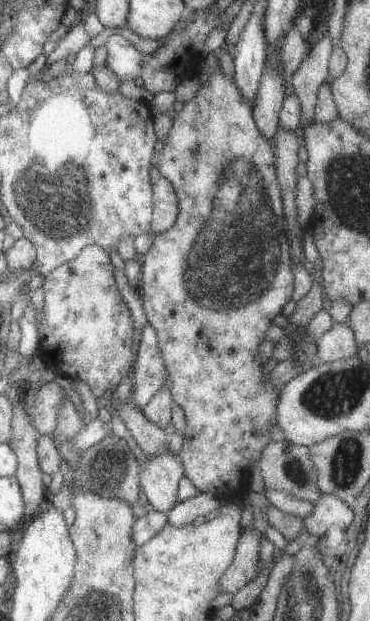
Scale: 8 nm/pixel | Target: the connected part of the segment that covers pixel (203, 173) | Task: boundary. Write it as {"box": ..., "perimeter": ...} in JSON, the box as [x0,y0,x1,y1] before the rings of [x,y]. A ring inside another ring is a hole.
{"box":[138,67,294,501],"perimeter":[[[218,67],[210,75],[208,83],[200,81],[200,89],[190,101],[184,101],[180,107],[176,107],[176,117],[172,119],[172,127],[168,129],[168,135],[162,141],[162,151],[160,161],[156,165],[156,175],[164,177],[170,187],[174,189],[174,195],[178,199],[178,217],[170,229],[164,233],[156,235],[152,239],[150,249],[146,255],[138,257],[140,261],[140,281],[138,281],[138,295],[142,299],[142,309],[146,315],[148,325],[152,327],[156,335],[156,345],[160,351],[160,357],[164,361],[164,369],[170,381],[170,395],[172,395],[172,405],[178,405],[184,411],[186,427],[182,433],[182,447],[178,453],[178,459],[184,469],[184,477],[192,483],[192,487],[202,493],[202,491],[212,491],[220,489],[220,501],[230,501],[236,499],[246,499],[248,491],[248,473],[250,467],[256,463],[258,453],[262,447],[272,443],[268,439],[268,427],[274,425],[274,409],[278,395],[282,387],[274,387],[268,375],[262,375],[262,365],[256,361],[256,347],[264,341],[264,333],[270,329],[272,319],[278,317],[288,301],[292,301],[292,291],[294,291],[294,279],[292,279],[292,259],[290,259],[290,243],[286,237],[286,221],[282,213],[282,197],[280,197],[280,187],[276,179],[276,169],[274,169],[274,153],[272,153],[272,143],[262,137],[262,133],[256,129],[254,119],[252,119],[252,109],[250,105],[236,89],[234,85],[234,75],[232,79],[224,75],[224,71]]]}

